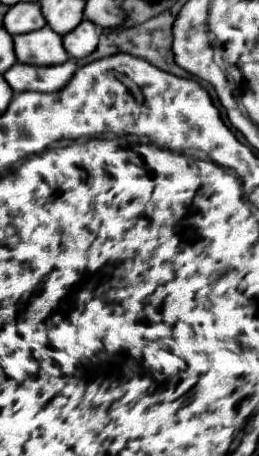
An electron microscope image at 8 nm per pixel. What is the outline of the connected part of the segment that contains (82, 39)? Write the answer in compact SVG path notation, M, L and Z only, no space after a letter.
M85 19L71 33L63 35L61 39L63 39L63 47L67 49L67 55L81 59L81 57L93 53L97 47L97 41L99 41L97 25Z

